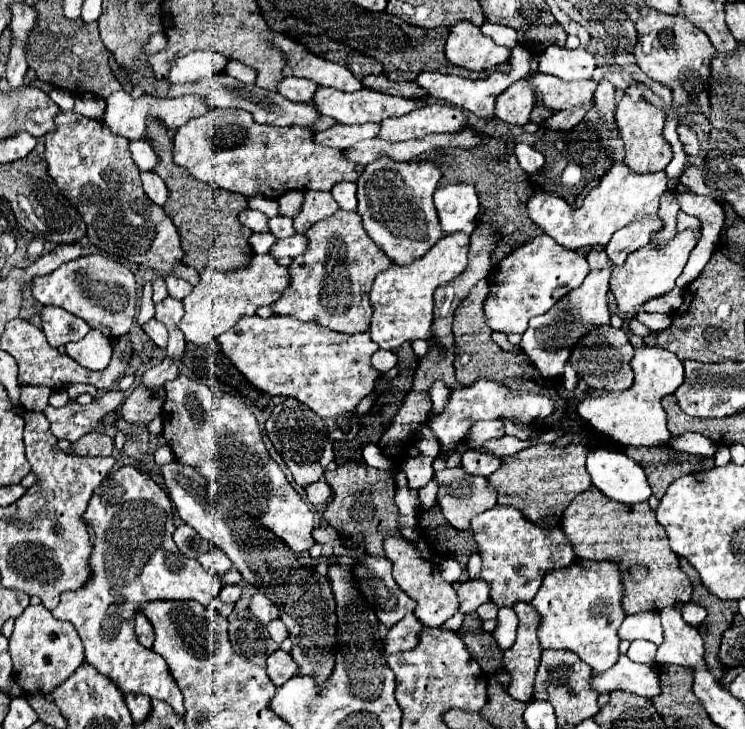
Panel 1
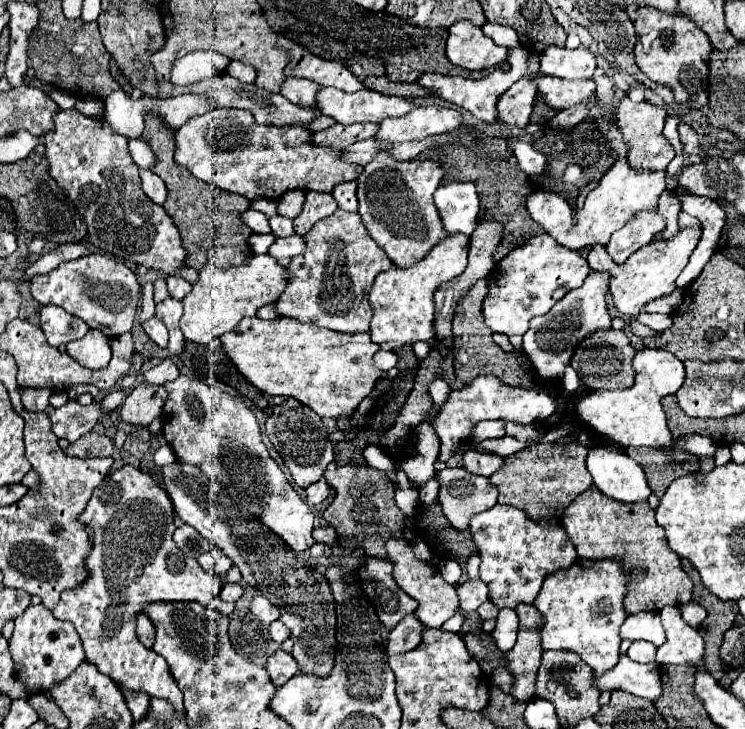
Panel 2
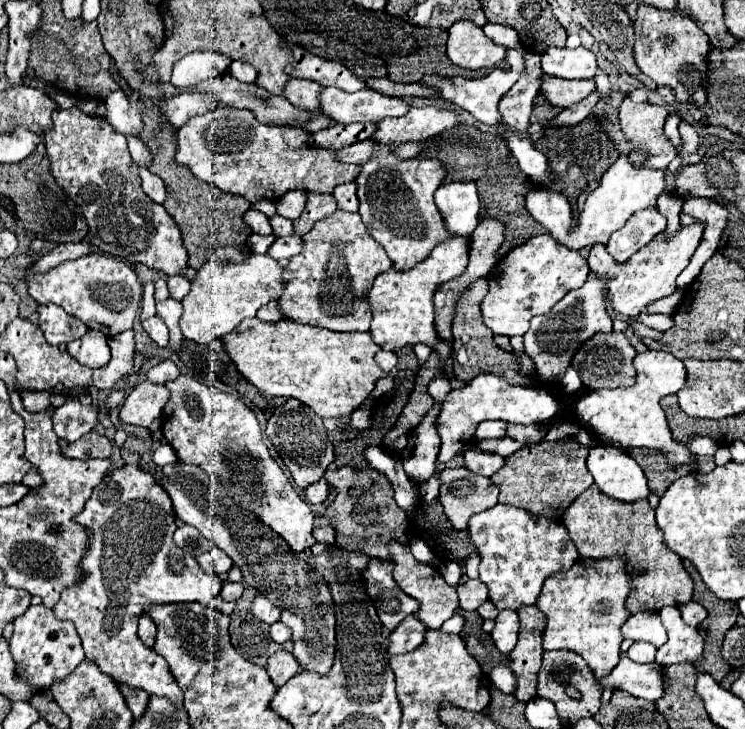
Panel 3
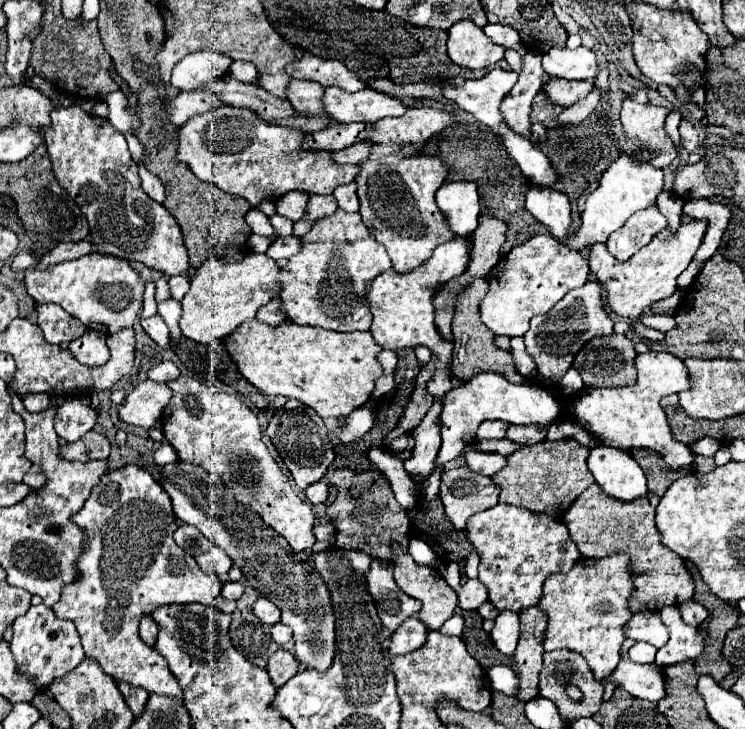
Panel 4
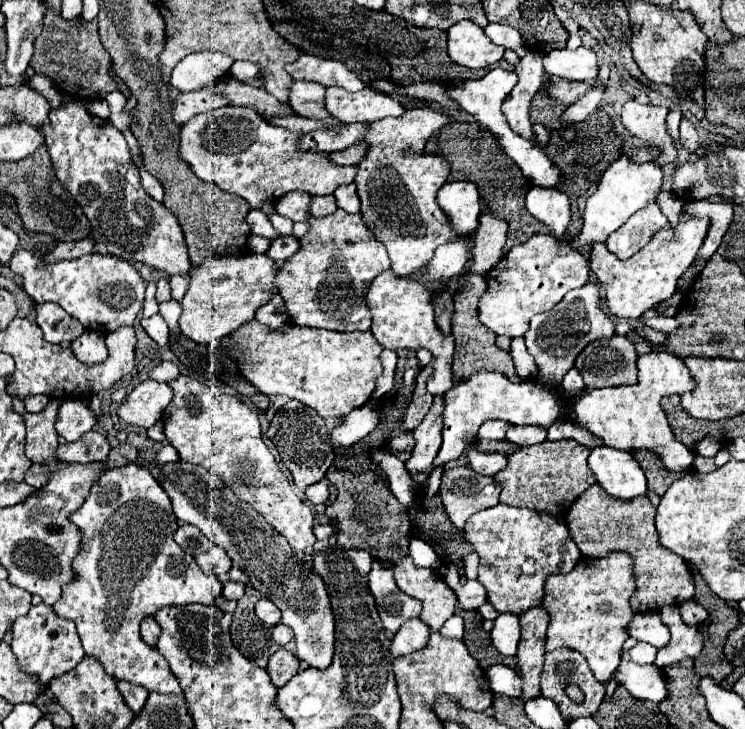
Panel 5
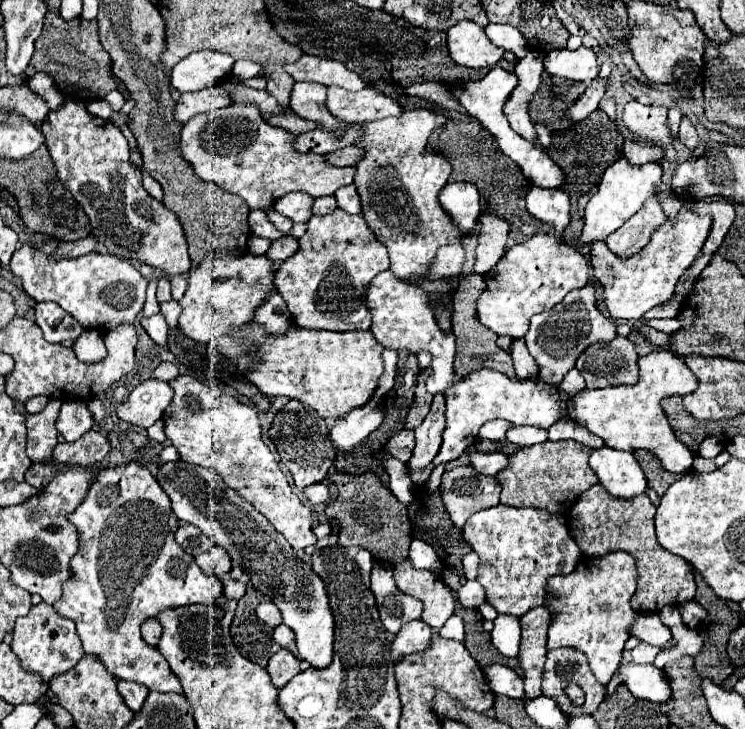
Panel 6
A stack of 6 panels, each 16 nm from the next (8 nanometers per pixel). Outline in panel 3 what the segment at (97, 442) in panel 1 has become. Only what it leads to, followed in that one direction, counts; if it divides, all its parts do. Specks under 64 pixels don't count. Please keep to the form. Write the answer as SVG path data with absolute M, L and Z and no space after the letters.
M88 432L80 440L62 448L64 456L72 458L108 458L112 454L112 442L98 432Z

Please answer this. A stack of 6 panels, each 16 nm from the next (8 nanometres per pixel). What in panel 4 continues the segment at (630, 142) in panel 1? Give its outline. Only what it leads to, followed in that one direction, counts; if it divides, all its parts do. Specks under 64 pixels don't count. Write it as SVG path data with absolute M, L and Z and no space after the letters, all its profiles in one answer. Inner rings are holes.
M630 98L624 100L620 110L620 122L626 138L634 146L634 154L630 154L630 160L634 164L650 164L662 170L678 156L678 150L664 132L666 116L668 110L662 106L638 104ZM642 152L648 152L650 158L642 160Z

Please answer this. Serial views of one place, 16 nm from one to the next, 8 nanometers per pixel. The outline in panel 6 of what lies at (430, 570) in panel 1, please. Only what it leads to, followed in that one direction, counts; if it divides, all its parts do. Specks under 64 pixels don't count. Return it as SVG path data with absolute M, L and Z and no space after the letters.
M404 558L394 566L394 580L404 594L422 600L422 622L426 622L432 630L440 630L444 622L454 614L454 594L432 570L416 570L410 558Z

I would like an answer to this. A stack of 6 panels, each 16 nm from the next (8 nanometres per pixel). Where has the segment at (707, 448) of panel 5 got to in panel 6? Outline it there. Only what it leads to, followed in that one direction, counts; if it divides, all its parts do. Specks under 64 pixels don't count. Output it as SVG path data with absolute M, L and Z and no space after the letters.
M708 436L708 438L704 438L704 440L700 442L698 454L700 454L700 456L704 456L704 458L716 458L716 454L718 454L720 450L724 450L724 446L722 446L716 438Z

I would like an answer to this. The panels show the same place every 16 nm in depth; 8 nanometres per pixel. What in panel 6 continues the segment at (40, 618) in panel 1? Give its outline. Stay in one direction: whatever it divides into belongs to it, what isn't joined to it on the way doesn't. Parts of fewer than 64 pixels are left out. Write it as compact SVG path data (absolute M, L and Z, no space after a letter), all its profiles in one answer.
M40 602L38 606L32 606L26 616L20 616L16 620L12 652L18 656L20 666L26 672L38 674L42 682L50 682L54 676L72 670L84 656L74 622L58 616L54 606L48 606L44 602Z

